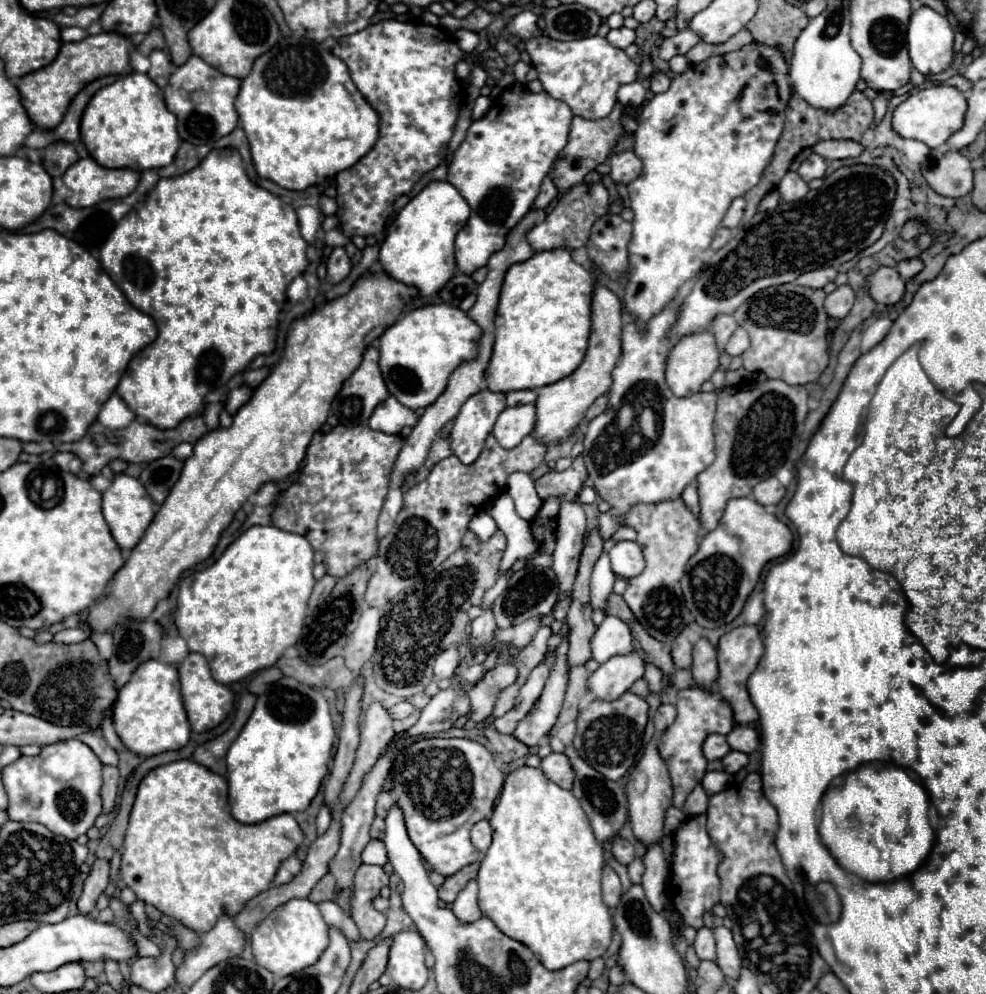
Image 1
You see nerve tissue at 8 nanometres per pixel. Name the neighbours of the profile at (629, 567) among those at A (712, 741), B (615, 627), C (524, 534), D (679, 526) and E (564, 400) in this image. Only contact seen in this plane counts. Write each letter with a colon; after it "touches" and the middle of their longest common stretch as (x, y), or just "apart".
A: apart
B: apart
C: apart
D: touches (643, 557)
E: apart

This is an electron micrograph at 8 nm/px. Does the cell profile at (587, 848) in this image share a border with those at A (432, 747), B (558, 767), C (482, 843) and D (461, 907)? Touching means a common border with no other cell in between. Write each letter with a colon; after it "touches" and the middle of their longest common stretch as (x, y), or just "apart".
A: touches (498, 795)
B: touches (553, 781)
C: touches (491, 836)
D: touches (477, 898)

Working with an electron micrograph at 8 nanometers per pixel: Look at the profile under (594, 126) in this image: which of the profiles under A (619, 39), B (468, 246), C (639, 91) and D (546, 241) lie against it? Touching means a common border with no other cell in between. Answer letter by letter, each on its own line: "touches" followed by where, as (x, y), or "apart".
A: apart
B: touches (564, 145)
C: touches (621, 105)
D: touches (571, 188)

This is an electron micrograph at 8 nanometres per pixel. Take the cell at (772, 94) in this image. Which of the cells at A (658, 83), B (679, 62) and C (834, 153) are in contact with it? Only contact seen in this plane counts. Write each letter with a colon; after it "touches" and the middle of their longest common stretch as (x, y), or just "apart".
A: touches (667, 88)
B: touches (682, 71)
C: apart

